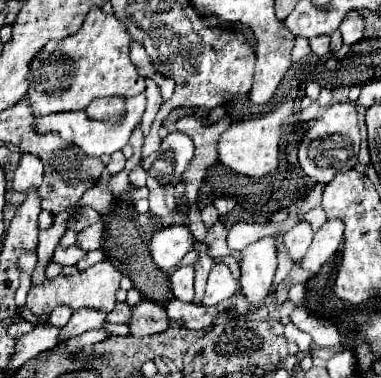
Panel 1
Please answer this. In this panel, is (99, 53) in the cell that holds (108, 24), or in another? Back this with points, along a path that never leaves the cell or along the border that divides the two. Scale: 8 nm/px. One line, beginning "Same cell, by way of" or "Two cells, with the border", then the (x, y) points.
Same cell, by way of (102, 39)

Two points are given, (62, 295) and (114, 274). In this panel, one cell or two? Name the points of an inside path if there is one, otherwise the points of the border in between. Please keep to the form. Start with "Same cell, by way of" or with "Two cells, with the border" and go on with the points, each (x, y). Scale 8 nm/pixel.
Same cell, by way of (88, 290)

